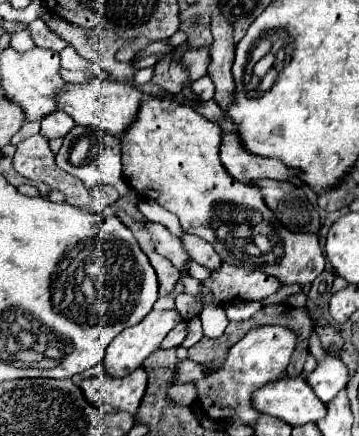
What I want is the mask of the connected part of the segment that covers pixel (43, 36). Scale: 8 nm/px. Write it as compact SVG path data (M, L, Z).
M36 19L36 21L32 21L30 25L28 25L28 29L32 31L32 39L34 39L34 43L38 45L38 47L50 47L52 51L62 51L64 47L68 47L68 43L64 41L64 39L60 39L58 35L54 35L48 27L46 27L46 23L44 21L40 21L40 19Z

